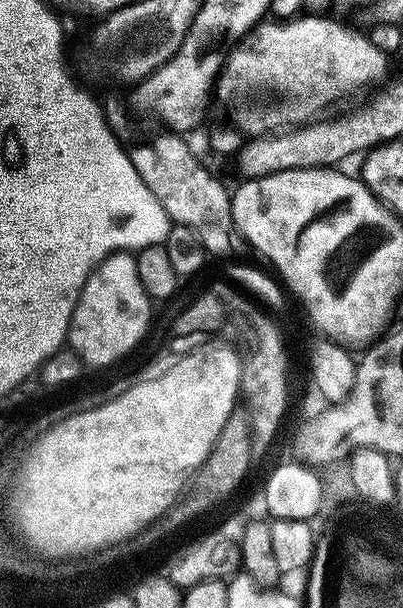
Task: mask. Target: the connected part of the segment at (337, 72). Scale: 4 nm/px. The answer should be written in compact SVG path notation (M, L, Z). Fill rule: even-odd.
M306 16L281 23L270 19L255 25L231 48L216 89L234 93L246 87L248 81L266 81L266 85L282 85L282 89L290 89L290 93L302 93L303 106L321 107L353 89L374 85L385 75L385 55L364 34L341 25L343 22L333 16Z

